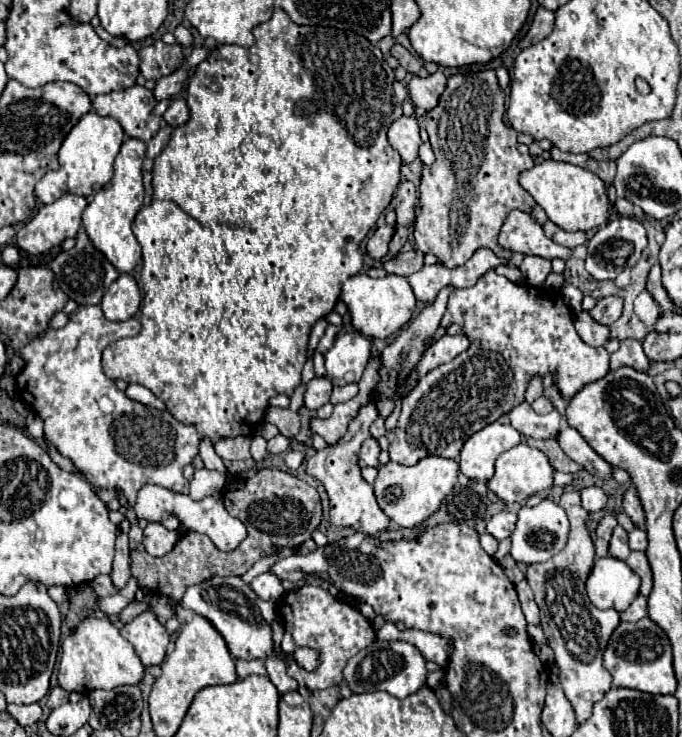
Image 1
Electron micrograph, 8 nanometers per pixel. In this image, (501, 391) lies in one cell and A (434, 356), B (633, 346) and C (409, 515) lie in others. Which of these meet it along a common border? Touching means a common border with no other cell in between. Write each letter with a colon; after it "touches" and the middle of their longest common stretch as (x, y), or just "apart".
A: touches (452, 359)
B: touches (609, 362)
C: touches (422, 458)

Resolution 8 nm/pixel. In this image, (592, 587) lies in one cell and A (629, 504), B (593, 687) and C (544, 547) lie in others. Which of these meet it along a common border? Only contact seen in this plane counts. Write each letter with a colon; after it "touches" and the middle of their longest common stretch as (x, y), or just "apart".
A: apart
B: touches (588, 595)
C: apart

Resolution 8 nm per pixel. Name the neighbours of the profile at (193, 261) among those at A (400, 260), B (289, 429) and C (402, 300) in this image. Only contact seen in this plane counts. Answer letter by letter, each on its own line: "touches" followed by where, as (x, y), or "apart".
A: apart
B: touches (264, 413)
C: touches (346, 280)

